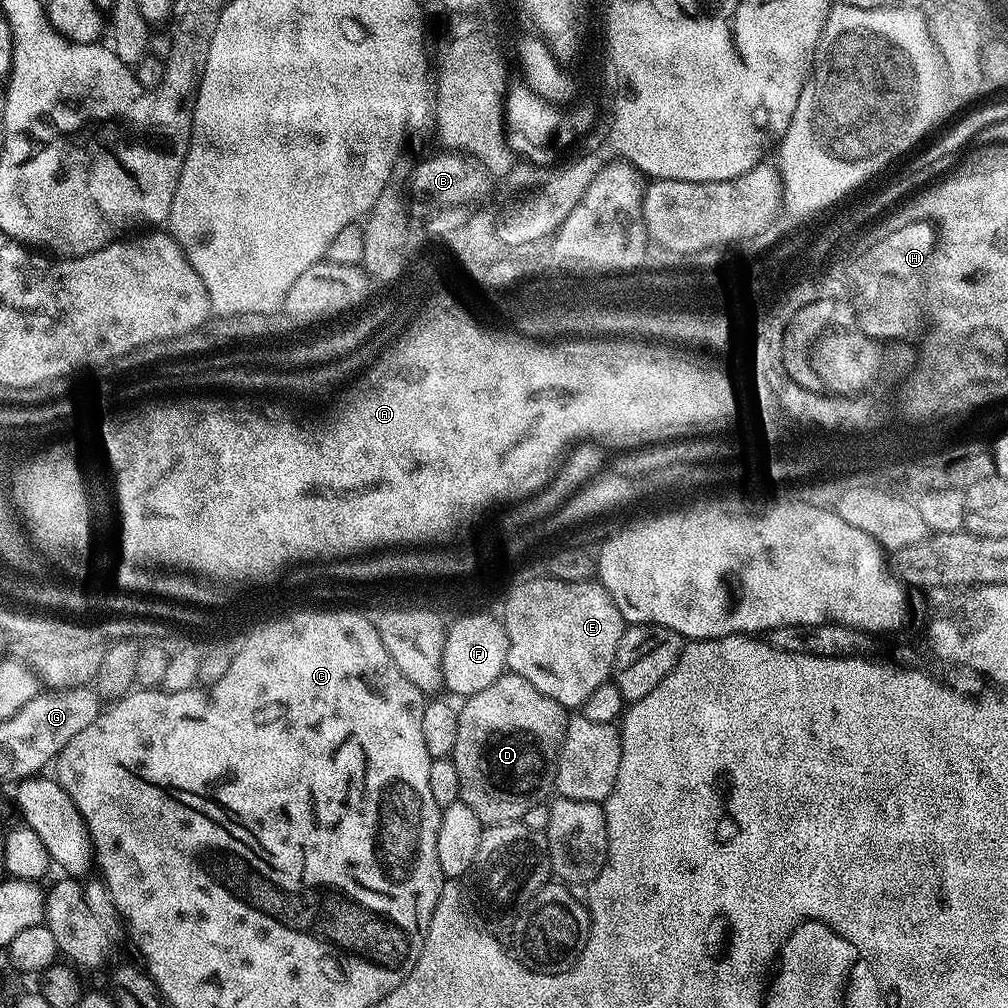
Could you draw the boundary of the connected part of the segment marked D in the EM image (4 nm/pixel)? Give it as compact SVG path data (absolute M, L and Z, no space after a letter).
M511 670L459 705L458 738L450 759L458 770L460 800L478 814L481 824L523 821L530 806L543 804L553 795L556 763L569 719L554 698Z

